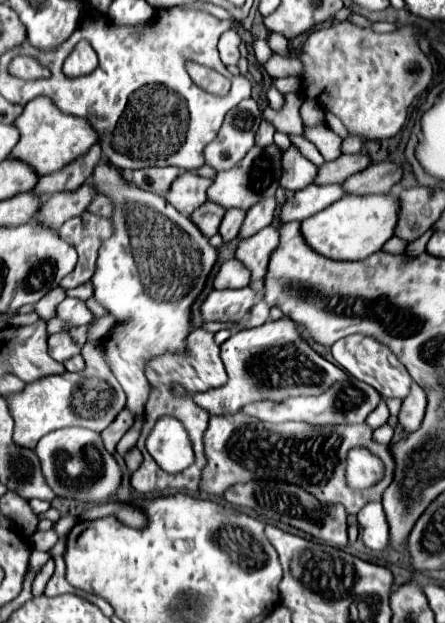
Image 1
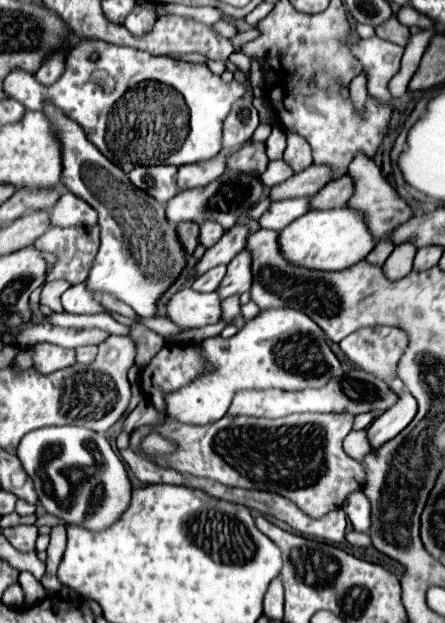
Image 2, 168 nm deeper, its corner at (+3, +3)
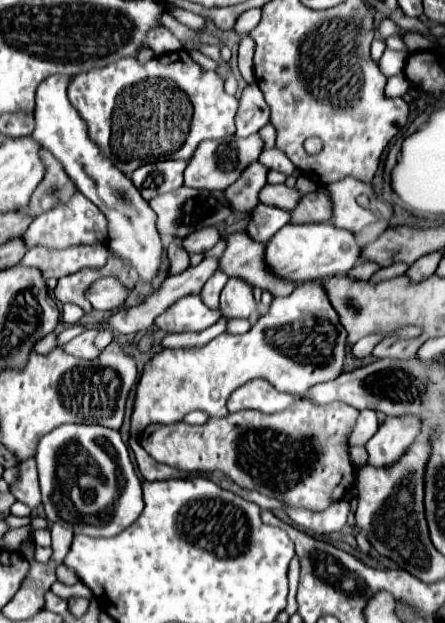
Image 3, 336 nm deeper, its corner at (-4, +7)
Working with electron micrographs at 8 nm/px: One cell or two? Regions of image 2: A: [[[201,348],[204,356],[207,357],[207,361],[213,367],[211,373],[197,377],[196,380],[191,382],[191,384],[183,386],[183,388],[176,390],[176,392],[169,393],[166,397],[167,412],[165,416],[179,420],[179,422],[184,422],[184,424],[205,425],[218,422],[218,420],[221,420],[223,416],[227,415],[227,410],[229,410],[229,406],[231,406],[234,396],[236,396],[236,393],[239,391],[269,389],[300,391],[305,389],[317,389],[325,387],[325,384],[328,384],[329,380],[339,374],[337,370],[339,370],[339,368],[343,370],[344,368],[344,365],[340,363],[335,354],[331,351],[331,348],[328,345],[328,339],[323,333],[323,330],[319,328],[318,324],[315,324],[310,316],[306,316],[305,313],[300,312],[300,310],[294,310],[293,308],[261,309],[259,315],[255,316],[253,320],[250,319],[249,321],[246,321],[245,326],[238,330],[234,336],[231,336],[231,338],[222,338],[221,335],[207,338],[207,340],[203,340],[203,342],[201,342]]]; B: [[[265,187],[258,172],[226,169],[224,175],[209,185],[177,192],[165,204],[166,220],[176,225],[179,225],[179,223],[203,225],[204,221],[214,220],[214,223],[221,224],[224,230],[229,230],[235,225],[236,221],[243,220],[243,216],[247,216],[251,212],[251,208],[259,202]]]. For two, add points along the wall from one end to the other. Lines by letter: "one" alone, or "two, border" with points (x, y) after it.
A: one
B: one

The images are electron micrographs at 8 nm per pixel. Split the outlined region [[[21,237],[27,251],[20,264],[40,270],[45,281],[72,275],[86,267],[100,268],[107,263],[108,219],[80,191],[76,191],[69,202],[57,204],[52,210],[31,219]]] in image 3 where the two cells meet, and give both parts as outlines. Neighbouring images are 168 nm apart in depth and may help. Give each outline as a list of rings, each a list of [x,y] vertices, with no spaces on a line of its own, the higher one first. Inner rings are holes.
[[[80,191],[69,202],[57,204],[52,210],[31,219],[31,224],[21,235],[25,249],[41,246],[46,249],[66,249],[76,245],[105,244],[108,238],[108,219]]]
[[[107,243],[76,245],[66,249],[46,249],[41,246],[29,248],[20,264],[36,268],[43,279],[60,279],[78,272],[82,268],[100,268],[107,263]]]

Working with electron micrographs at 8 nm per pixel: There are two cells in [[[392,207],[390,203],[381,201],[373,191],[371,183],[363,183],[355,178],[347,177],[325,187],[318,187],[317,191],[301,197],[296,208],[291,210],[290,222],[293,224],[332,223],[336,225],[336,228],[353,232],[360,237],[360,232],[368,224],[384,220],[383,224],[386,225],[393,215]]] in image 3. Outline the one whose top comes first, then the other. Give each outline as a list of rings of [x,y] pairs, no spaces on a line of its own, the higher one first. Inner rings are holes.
[[[352,177],[325,186],[331,197],[332,219],[336,228],[353,232],[360,237],[360,232],[374,222],[384,220],[386,225],[393,215],[393,205],[381,201],[373,191],[371,183],[359,182]]]
[[[318,187],[317,191],[301,197],[294,210],[291,210],[291,223],[331,223],[332,219],[331,197],[328,197],[325,187]]]

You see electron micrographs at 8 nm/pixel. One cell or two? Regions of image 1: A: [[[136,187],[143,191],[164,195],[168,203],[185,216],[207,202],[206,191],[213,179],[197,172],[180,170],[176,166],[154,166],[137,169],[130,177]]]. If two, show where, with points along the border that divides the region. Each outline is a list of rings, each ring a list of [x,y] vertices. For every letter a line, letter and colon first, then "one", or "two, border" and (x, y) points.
A: two, border (182, 171), (171, 183), (164, 195)

